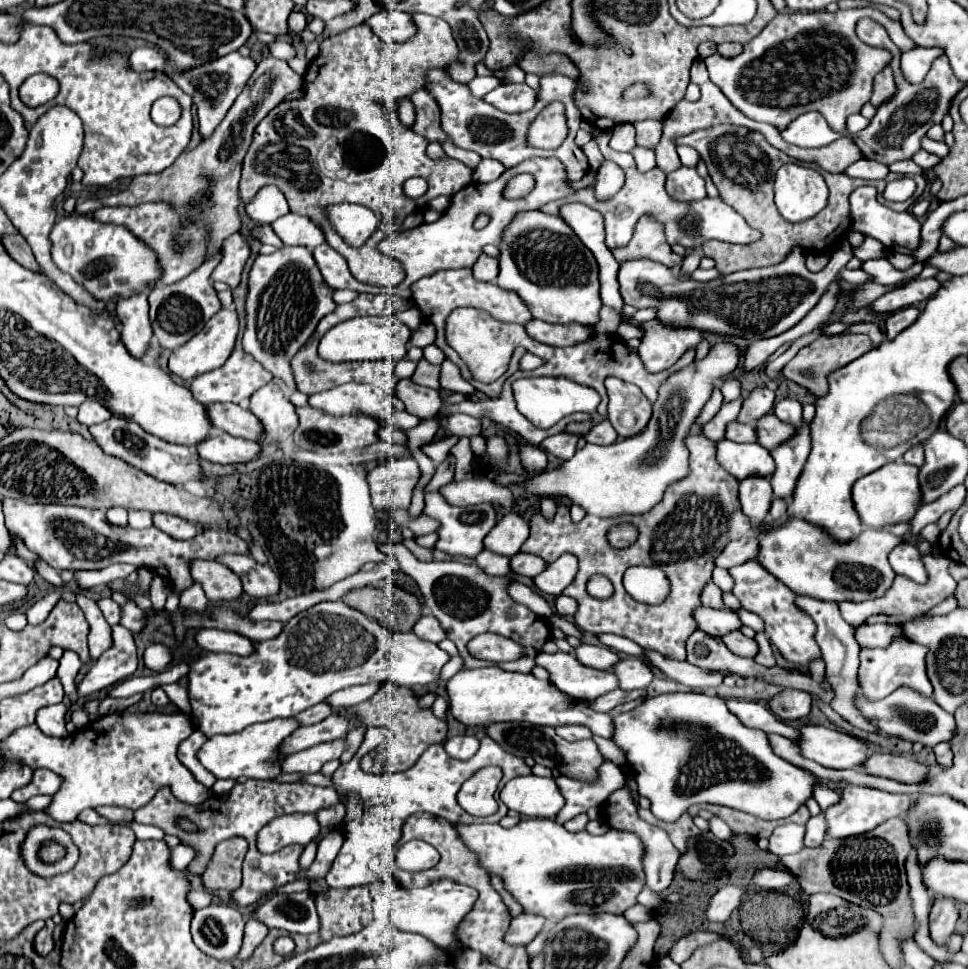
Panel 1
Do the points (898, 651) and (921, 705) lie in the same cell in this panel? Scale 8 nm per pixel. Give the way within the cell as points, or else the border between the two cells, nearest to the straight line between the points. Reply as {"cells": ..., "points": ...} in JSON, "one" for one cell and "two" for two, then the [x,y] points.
{"cells":"two","points":[[860,693],[863,693],[869,700],[882,700],[885,696],[890,696],[891,692],[894,692],[897,688],[909,687],[925,696],[933,696]]}

